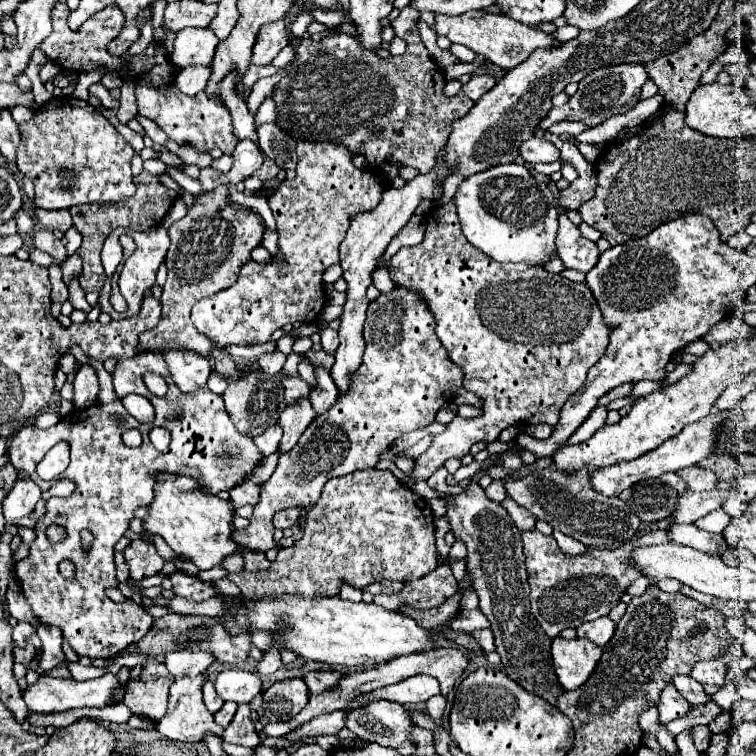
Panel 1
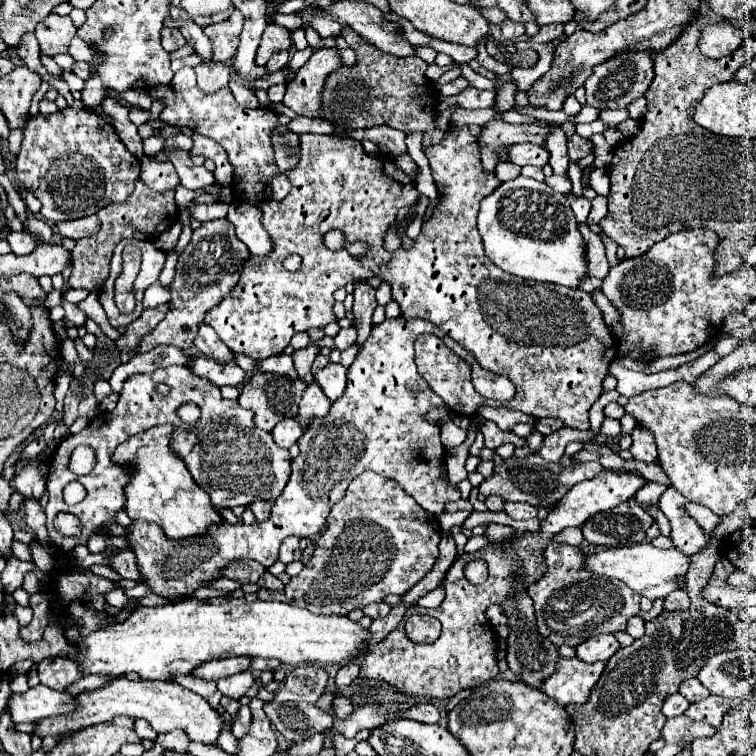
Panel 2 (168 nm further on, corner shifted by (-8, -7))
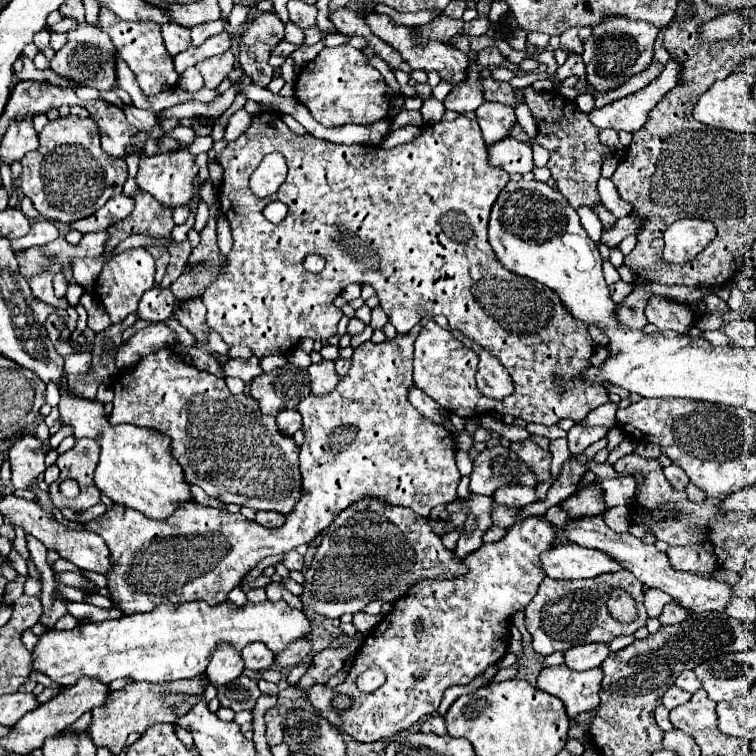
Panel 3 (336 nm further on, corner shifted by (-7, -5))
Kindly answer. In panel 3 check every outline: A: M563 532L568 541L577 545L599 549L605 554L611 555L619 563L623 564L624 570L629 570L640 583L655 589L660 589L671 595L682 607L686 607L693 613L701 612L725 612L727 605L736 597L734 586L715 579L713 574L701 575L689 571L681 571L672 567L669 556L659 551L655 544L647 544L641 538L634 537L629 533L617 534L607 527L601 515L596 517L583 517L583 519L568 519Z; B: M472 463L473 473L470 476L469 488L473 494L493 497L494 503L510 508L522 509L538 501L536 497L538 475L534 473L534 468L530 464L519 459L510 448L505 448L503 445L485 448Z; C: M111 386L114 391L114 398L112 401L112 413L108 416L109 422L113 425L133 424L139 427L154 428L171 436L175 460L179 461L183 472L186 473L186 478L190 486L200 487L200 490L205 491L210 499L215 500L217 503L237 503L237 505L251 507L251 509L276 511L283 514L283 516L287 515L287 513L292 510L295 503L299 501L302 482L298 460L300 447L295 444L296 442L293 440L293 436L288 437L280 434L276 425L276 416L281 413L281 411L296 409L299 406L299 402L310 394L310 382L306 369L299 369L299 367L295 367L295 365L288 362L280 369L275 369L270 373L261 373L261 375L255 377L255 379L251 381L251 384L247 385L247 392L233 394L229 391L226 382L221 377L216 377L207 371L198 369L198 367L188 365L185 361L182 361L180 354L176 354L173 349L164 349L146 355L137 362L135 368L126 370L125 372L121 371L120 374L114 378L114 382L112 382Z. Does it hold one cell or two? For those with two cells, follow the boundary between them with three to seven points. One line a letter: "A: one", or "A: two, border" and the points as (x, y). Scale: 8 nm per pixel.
A: one
B: two, border (535, 488), (527, 485), (504, 485), (492, 496)
C: two, border (246, 392), (263, 413), (275, 417)

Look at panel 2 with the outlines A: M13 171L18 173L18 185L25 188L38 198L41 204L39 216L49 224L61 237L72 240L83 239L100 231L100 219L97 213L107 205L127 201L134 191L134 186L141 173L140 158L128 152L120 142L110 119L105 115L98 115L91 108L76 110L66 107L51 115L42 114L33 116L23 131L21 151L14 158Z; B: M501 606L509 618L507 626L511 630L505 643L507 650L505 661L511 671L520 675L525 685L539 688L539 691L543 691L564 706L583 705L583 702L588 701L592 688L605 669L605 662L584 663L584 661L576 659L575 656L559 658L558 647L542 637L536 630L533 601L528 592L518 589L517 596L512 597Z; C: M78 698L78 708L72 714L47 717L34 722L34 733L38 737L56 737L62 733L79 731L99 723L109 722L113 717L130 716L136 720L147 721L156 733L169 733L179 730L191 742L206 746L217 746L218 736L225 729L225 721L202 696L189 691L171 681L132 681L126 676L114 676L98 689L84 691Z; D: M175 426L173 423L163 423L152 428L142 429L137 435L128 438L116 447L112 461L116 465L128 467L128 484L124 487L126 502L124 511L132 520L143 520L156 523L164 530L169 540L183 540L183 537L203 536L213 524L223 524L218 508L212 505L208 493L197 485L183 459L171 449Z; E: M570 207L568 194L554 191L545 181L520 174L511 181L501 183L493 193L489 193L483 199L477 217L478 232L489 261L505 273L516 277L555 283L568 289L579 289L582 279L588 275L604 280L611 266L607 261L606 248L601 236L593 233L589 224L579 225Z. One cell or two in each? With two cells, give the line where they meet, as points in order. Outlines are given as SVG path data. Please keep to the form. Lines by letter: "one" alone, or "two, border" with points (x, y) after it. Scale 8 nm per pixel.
A: two, border (96, 214), (61, 220), (54, 225)
B: two, border (559, 658), (552, 672), (539, 687)
C: one
D: one
E: two, border (579, 225), (578, 230), (586, 245), (584, 257), (589, 274)

